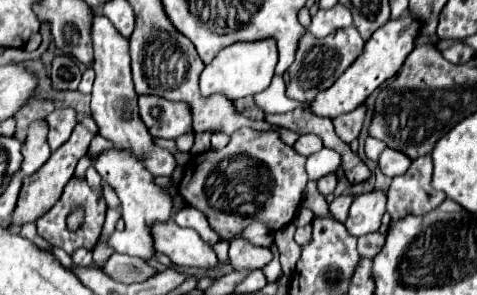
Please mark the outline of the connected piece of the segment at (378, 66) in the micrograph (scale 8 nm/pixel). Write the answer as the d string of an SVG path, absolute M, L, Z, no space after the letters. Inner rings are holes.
M409 12L397 20L389 20L385 26L373 32L373 36L365 44L363 54L341 74L341 78L329 90L323 90L321 94L317 94L317 98L313 98L313 102L309 102L305 110L317 116L325 116L325 118L335 118L337 114L355 110L355 106L363 104L375 88L379 88L387 78L391 78L393 74L401 70L405 58L415 48L413 40L417 34L419 34L419 22L411 18Z

